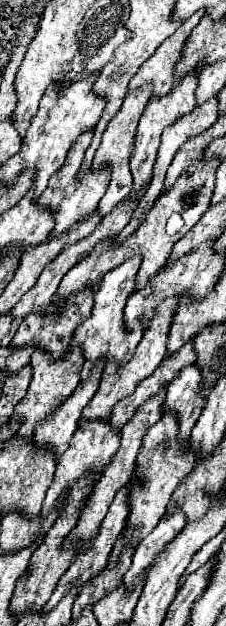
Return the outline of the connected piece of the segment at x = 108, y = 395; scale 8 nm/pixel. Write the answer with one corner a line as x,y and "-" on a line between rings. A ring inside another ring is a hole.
164,305
164,309
160,309
160,317
156,317
156,325
152,325
152,329
148,329
148,333
144,333
142,341
138,343
132,359
128,365
122,365
122,367
116,367
114,363
108,363
104,375
102,375
102,383
96,391
96,395
92,397
92,401
84,407
84,413
80,417
80,427
84,427
86,423
92,423
92,421
100,421
100,423
110,423
110,417
112,417
112,409
118,401
126,399
128,395
134,393
134,389
154,373
154,369
160,365
160,361
164,359
164,353
166,353
166,337
168,337
168,329
170,329
170,323
172,323
172,317
174,317
174,311
168,309
168,305

